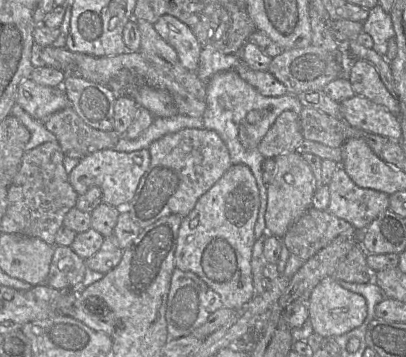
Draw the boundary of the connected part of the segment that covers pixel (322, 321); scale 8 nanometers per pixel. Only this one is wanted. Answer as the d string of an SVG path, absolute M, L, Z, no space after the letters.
M335 277L323 279L313 289L307 304L313 332L322 337L350 332L367 317L366 299L341 287Z

